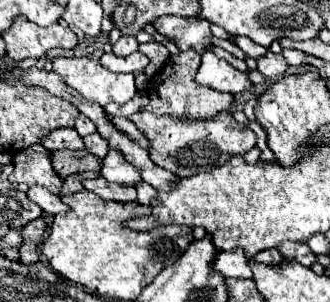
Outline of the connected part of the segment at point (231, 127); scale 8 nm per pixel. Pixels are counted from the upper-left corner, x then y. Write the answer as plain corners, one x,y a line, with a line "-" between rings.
140,111
132,115
130,121
148,137
150,159
178,177
192,177
196,173
212,171
224,165
234,155
246,155
256,147
256,133
246,125
240,125
230,111
222,111
212,119
178,119
172,115
152,115
150,111

